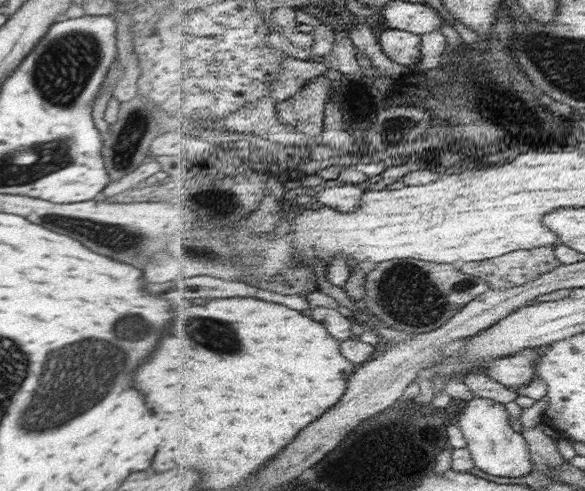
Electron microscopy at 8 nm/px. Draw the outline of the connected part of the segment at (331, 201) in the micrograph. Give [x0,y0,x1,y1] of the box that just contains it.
[316,182,366,212]

